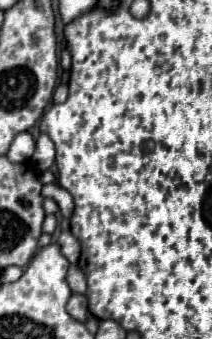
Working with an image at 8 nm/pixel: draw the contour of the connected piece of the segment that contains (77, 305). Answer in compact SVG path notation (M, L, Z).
M73 294L67 302L67 312L71 314L71 318L75 318L77 322L87 322L87 298L81 294Z

